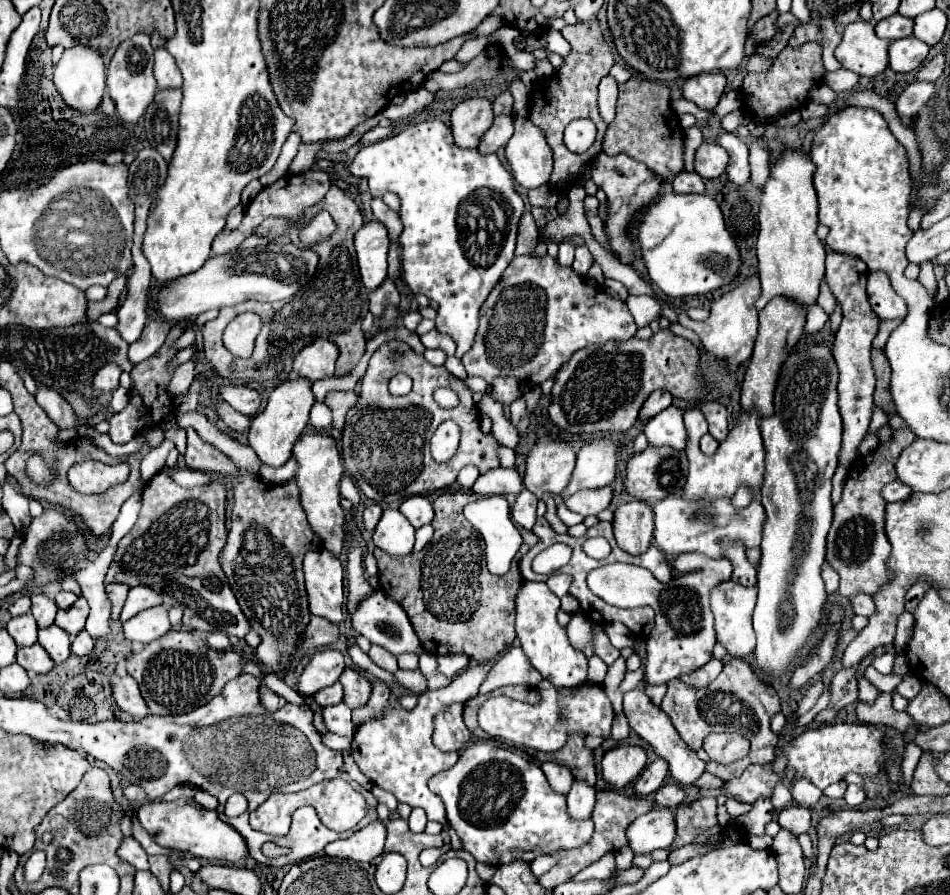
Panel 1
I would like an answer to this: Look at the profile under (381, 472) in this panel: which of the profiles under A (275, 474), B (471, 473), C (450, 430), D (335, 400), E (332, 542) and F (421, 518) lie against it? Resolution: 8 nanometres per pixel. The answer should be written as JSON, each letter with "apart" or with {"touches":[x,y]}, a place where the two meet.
{"A":"apart","B":{"touches":[465,466]},"C":{"touches":[432,436]},"D":{"touches":[355,403]},"E":{"touches":[341,458]},"F":{"touches":[413,495]}}

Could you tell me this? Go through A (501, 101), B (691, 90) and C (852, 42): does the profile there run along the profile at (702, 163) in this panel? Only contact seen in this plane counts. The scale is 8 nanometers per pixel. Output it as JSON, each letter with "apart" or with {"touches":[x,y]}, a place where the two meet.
{"A":"apart","B":"apart","C":"apart"}

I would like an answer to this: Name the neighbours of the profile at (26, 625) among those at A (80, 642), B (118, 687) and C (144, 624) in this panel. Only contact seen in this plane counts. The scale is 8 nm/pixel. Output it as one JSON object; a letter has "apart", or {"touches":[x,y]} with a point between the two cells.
{"A":"apart","B":"apart","C":"apart"}

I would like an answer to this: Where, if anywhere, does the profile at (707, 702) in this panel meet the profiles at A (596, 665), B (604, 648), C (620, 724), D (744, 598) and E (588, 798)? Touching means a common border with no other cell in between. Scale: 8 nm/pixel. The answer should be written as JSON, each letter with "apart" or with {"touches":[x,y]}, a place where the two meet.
{"A":"apart","B":"apart","C":"apart","D":{"touches":[739,657]},"E":"apart"}

